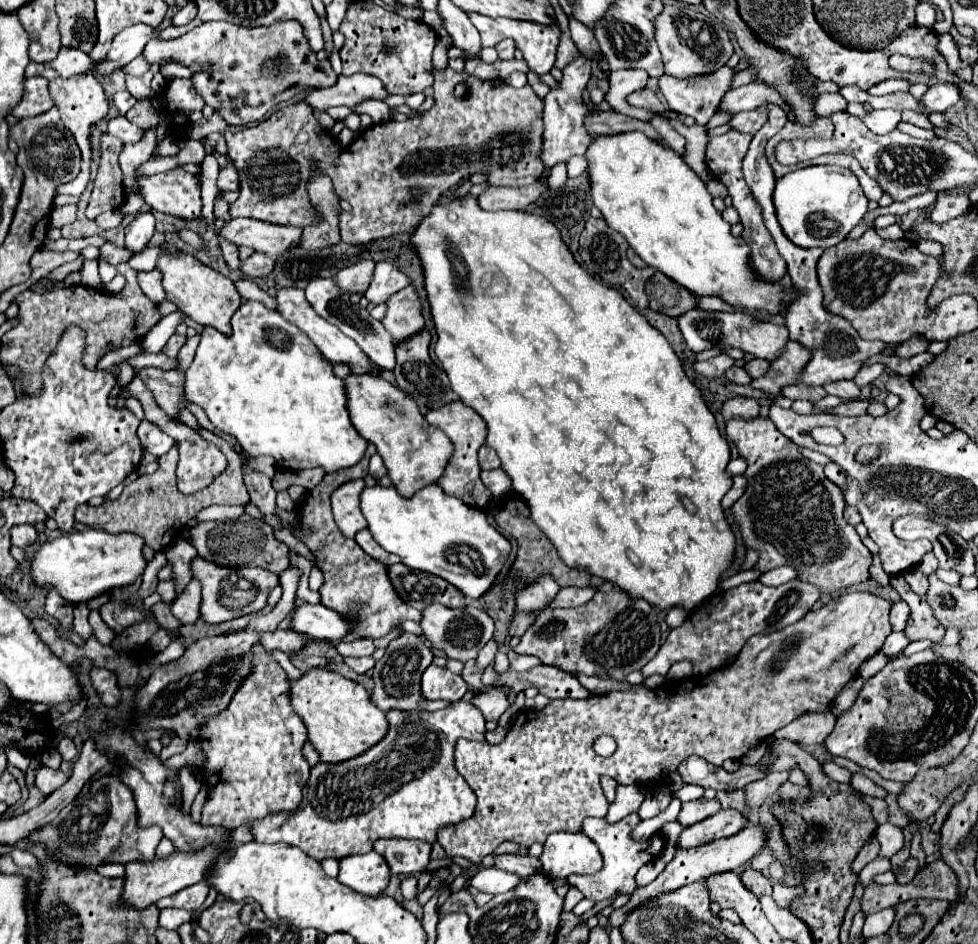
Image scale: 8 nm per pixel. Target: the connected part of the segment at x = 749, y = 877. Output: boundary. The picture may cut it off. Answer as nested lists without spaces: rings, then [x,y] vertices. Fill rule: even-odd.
[[[745,868],[745,870],[741,872],[741,882],[743,882],[743,886],[751,888],[751,892],[753,892],[757,898],[761,898],[765,892],[771,892],[771,880],[769,880],[769,876],[761,874],[761,872],[755,870],[755,868]]]

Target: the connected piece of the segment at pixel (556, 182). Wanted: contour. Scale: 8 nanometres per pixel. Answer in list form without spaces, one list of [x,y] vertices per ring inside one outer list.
[[[563,162],[563,164],[557,164],[551,170],[551,176],[549,176],[547,184],[549,184],[551,190],[559,190],[565,184],[565,178],[567,178],[567,170],[565,170],[565,162]]]

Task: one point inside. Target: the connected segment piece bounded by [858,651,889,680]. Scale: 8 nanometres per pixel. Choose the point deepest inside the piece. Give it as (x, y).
(872, 665)

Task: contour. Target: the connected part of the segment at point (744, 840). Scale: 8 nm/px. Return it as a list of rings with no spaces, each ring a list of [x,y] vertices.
[[[749,824],[745,826],[741,832],[737,832],[735,836],[729,836],[729,838],[721,838],[717,842],[709,842],[709,844],[703,844],[703,846],[695,846],[695,848],[681,848],[677,846],[675,850],[675,856],[673,860],[665,866],[665,870],[651,882],[647,884],[645,888],[639,888],[633,892],[631,900],[627,906],[619,908],[619,910],[613,910],[611,916],[609,916],[609,924],[611,926],[617,926],[623,924],[623,912],[627,912],[627,908],[635,908],[635,904],[643,904],[643,900],[651,898],[651,896],[657,896],[659,892],[671,892],[673,888],[681,888],[685,884],[693,884],[693,882],[699,882],[715,872],[727,872],[727,870],[737,870],[741,866],[749,866],[751,860],[767,846],[767,830],[763,824]]]

